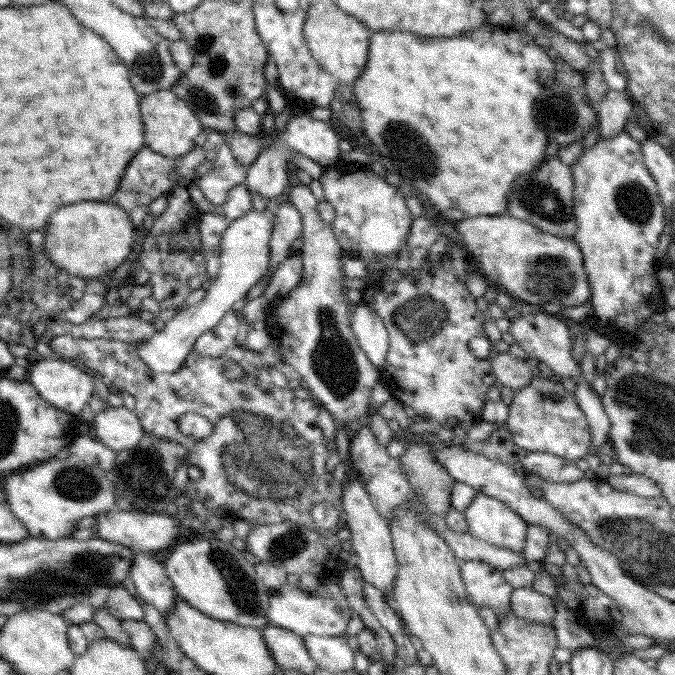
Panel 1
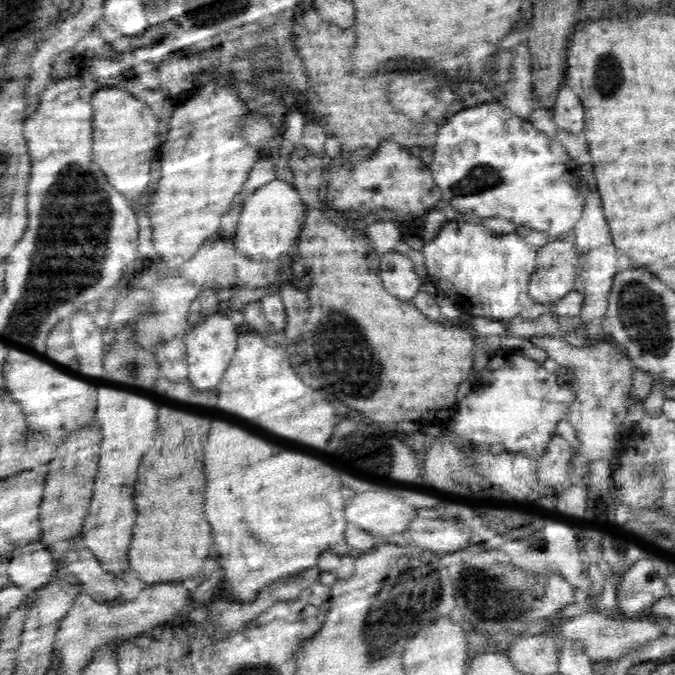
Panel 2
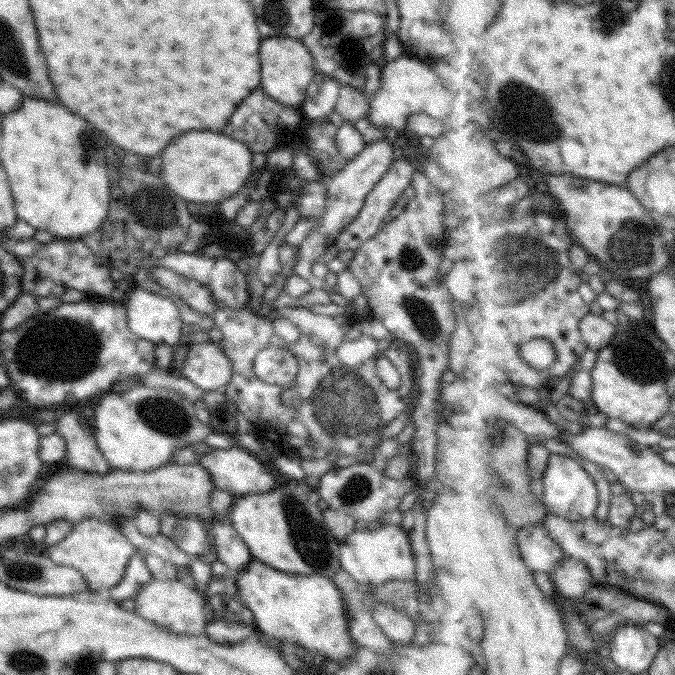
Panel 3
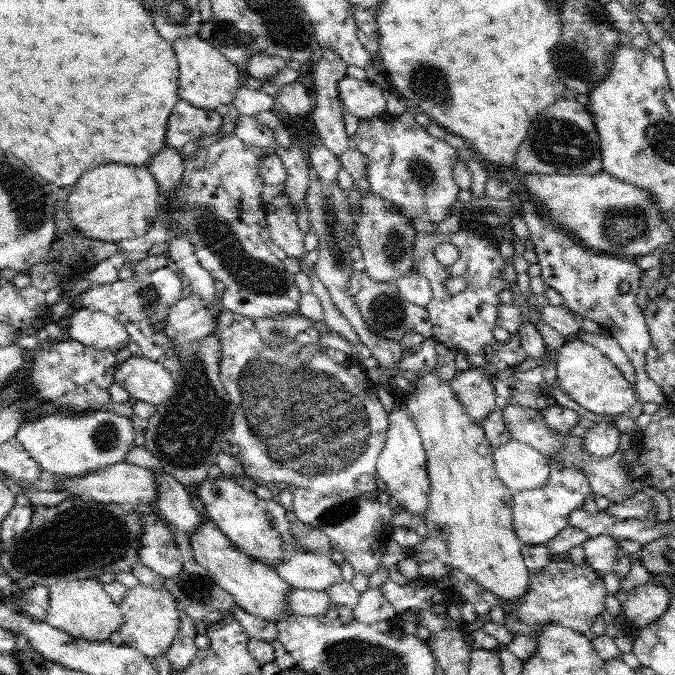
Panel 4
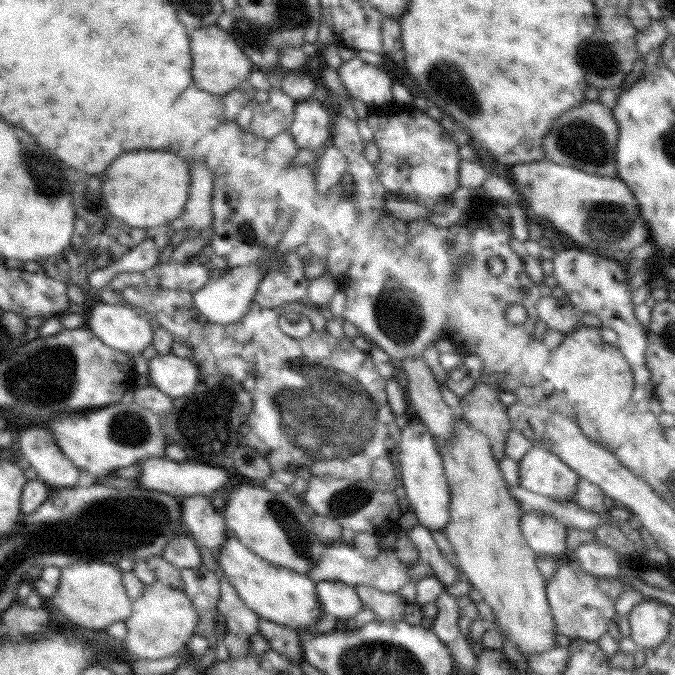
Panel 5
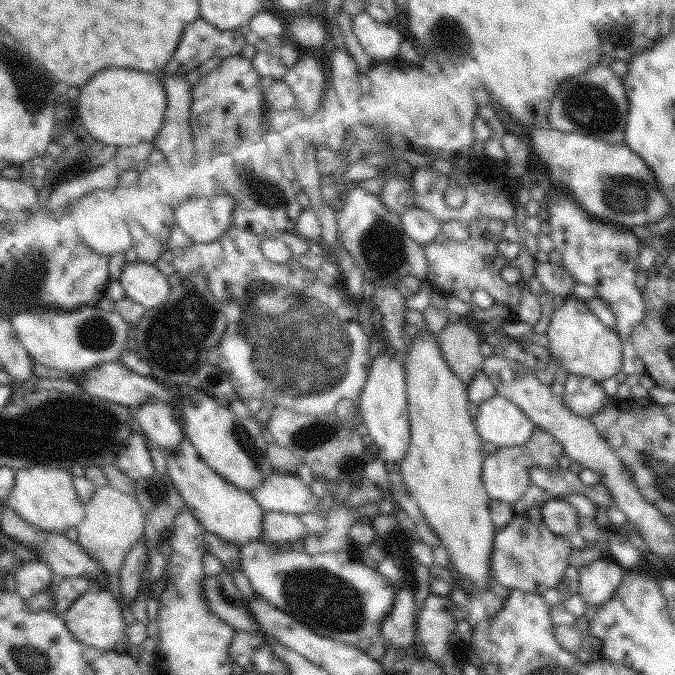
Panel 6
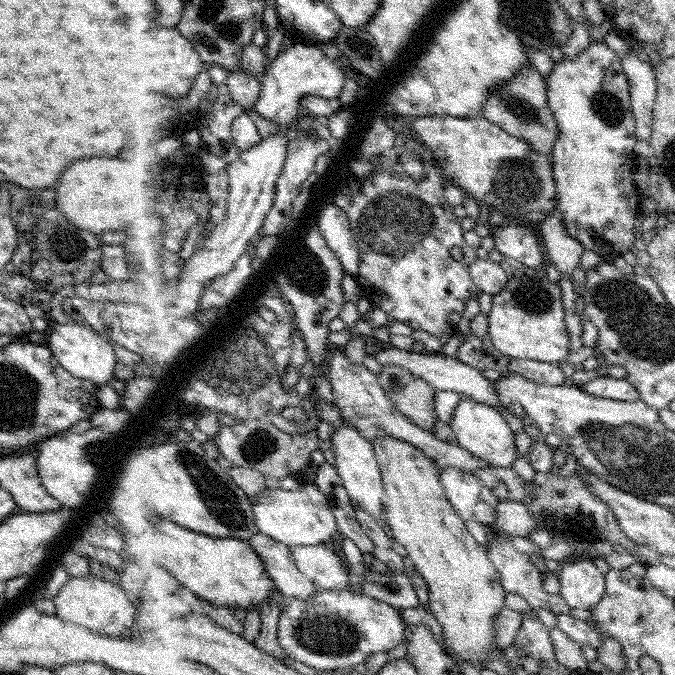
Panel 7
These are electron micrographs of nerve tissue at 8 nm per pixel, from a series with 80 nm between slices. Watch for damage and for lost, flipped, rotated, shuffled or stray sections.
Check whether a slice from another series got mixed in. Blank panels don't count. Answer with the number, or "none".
2

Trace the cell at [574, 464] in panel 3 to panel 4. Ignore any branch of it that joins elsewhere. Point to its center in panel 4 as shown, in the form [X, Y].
[520, 467]

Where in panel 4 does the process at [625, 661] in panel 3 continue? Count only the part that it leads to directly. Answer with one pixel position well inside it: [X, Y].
[642, 608]

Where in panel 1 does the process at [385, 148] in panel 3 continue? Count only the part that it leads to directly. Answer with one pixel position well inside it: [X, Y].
[245, 253]

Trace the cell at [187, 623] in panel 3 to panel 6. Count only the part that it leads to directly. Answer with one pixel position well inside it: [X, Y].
[114, 523]

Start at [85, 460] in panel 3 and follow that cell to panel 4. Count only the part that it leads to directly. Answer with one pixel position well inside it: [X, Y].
[11, 459]

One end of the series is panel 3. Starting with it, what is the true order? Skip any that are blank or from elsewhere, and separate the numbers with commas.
3, 7, 1, 5, 6, 4

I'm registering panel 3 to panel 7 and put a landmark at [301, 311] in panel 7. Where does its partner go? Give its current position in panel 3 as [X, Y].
[415, 365]

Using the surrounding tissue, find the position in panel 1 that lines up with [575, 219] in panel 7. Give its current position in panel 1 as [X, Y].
[599, 316]

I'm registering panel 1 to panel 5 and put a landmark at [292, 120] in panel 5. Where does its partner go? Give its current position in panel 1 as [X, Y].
[245, 180]

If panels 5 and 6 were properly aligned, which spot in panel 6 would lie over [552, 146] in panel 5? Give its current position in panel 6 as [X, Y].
[566, 113]

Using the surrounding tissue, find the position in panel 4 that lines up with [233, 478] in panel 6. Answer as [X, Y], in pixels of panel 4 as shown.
[266, 562]

